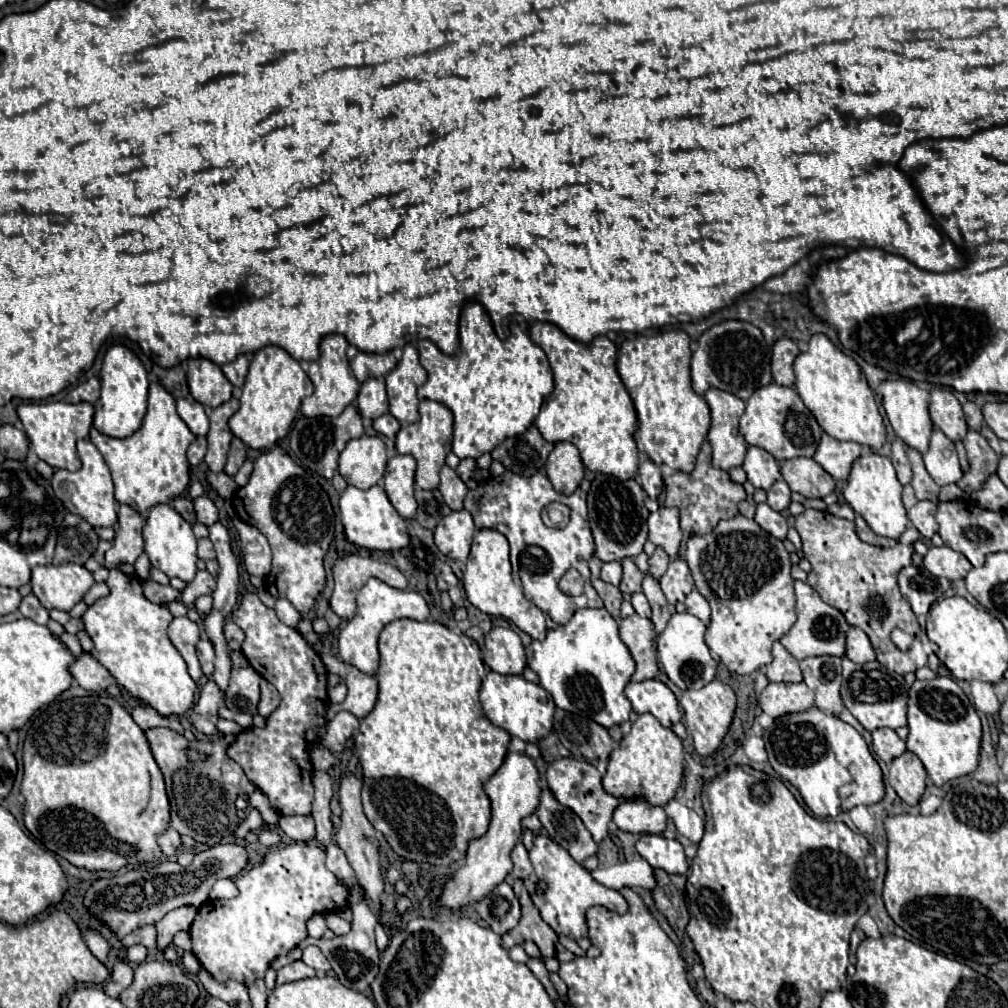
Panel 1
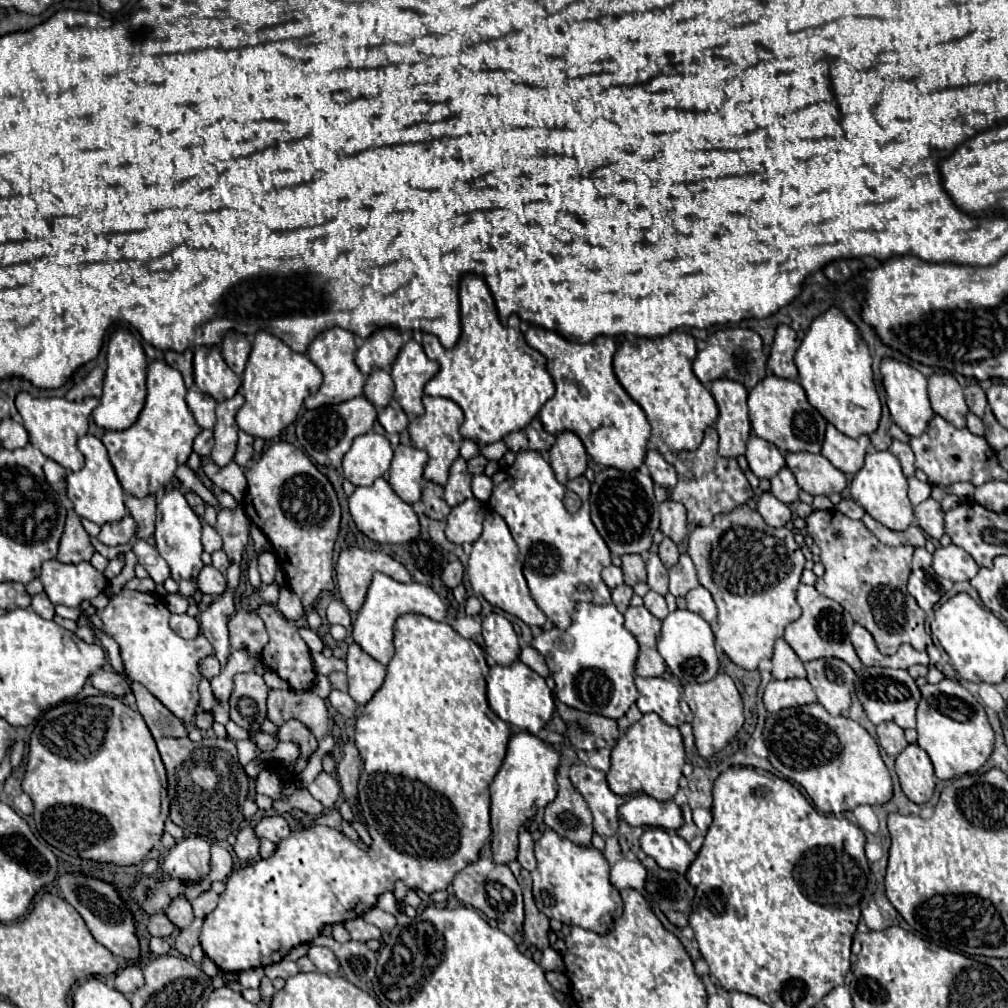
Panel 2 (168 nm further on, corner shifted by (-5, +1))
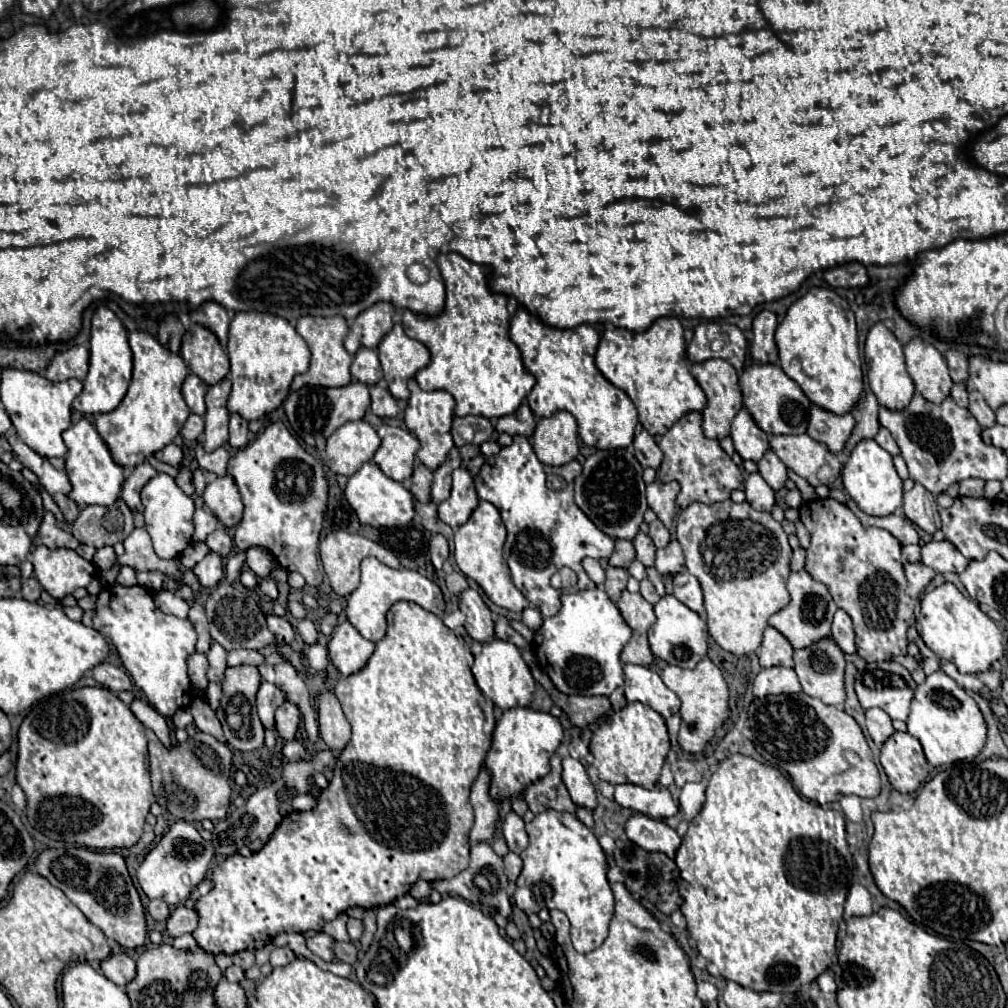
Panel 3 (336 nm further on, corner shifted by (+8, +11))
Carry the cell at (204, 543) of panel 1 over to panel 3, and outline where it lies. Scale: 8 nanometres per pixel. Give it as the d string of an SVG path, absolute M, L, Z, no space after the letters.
M197 505L195 515L193 515L193 525L195 525L195 533L193 533L193 541L205 541L205 537L215 531L219 527L217 519L211 515L211 511L205 505Z

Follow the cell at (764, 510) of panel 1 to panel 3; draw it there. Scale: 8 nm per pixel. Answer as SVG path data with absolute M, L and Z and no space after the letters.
M751 473L743 485L745 485L743 491L747 495L747 503L753 509L759 509L759 511L771 511L773 509L773 505L775 505L773 489L765 483L765 479L759 473Z

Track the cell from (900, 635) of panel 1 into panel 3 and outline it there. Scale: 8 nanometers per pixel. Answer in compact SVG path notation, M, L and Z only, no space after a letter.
M839 609L835 613L835 619L833 619L833 639L835 643L845 651L845 653L855 653L857 647L855 647L855 633L853 633L853 623L851 623L851 617Z

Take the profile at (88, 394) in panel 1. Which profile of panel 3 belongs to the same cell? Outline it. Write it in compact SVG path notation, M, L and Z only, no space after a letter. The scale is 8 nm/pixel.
M71 347L65 353L59 353L49 367L45 369L45 377L49 381L67 381L79 379L83 381L89 371L89 351L85 347Z

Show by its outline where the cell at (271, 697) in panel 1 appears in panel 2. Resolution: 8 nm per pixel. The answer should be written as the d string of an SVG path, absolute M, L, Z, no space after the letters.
M272 689L268 695L268 719L278 727L280 723L298 719L316 735L316 739L322 739L328 733L330 723L324 699L310 689L302 693L292 689Z

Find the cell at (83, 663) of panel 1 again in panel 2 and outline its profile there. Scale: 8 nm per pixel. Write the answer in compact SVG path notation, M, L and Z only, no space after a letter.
M98 671L90 677L92 685L108 695L116 695L116 697L124 697L126 693L130 693L130 681L114 671Z

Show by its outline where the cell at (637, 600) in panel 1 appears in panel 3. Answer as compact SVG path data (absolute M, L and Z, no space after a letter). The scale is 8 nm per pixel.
M643 579L643 581L641 581L641 591L639 591L639 593L641 593L643 599L649 601L651 605L655 605L655 603L659 601L659 595L655 593L655 587L653 587L653 583L651 583L649 579Z

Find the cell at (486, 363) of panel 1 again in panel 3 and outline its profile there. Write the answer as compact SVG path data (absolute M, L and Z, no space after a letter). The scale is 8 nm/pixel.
M445 253L437 257L439 271L445 281L447 289L447 301L443 313L437 317L425 317L425 315L415 315L411 311L403 313L403 329L409 337L421 341L429 353L431 361L427 367L419 369L415 375L419 387L423 391L447 391L455 397L455 415L465 417L465 415L479 415L487 417L491 421L515 413L515 409L521 405L521 401L529 395L529 391L535 385L535 377L527 371L523 365L523 357L519 347L511 341L509 337L509 311L507 311L507 299L505 295L491 293L487 285L487 269L483 265L477 265L469 259L465 259L459 253Z

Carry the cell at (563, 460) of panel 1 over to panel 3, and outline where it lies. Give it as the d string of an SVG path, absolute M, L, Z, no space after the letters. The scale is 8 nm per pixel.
M557 411L551 417L539 419L533 433L533 449L539 461L551 467L573 461L579 453L575 417L567 411Z

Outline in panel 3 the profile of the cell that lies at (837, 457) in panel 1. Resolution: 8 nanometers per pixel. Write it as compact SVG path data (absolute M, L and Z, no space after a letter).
M811 407L811 419L807 427L807 435L823 445L829 447L831 453L843 451L851 431L855 427L855 419L851 413L847 415L833 415L821 407Z

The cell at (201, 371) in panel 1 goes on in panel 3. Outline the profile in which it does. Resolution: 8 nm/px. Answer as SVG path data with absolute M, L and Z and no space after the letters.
M191 323L183 337L181 357L191 373L195 373L207 385L219 383L229 373L227 351L209 329L197 323Z

